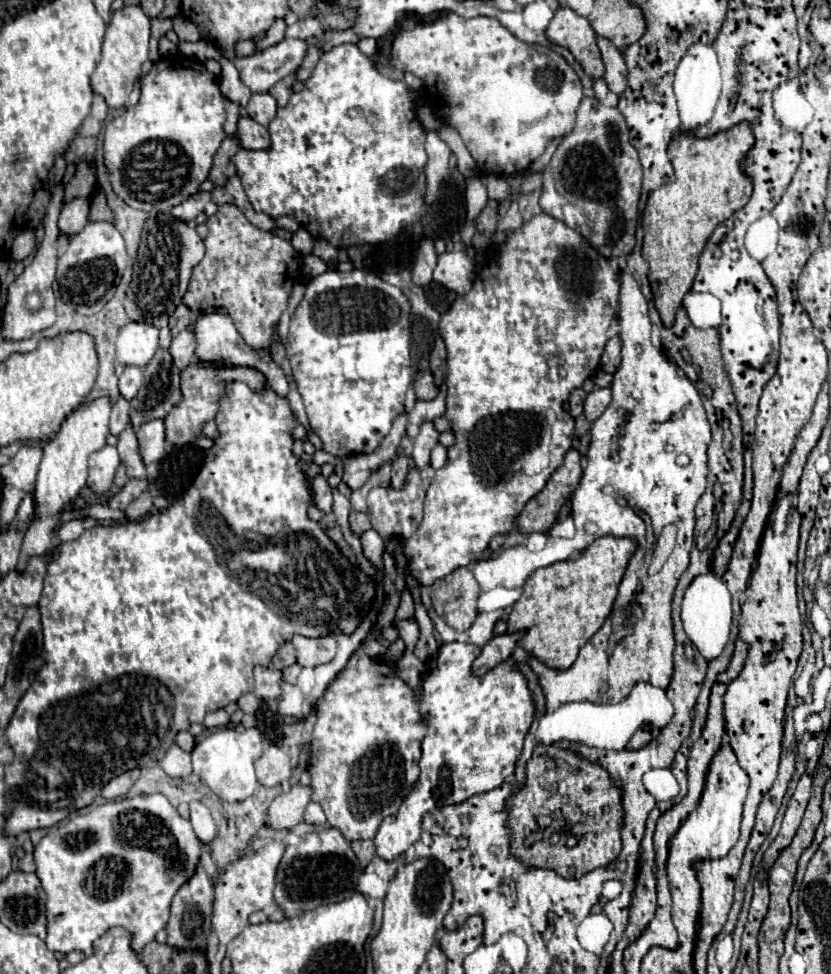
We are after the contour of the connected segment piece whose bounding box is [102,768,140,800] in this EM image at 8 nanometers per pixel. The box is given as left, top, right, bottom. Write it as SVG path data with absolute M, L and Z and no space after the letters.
M134 768L134 770L122 772L120 776L112 778L112 780L102 788L102 796L104 796L106 800L126 796L126 792L128 792L128 790L130 790L130 786L138 780L138 776L140 776L140 768Z

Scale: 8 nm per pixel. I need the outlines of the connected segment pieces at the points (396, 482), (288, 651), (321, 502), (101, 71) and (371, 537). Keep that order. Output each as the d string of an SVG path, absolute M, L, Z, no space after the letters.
M402 454L398 458L394 458L392 462L392 488L402 488L404 484L404 478L408 474L408 458Z
M284 642L284 644L278 648L278 652L274 654L274 658L272 658L272 666L278 668L278 670L282 670L282 668L294 664L294 662L296 662L294 646L292 646L290 642Z
M316 476L312 480L312 494L314 494L314 506L328 514L332 510L332 488L328 486L324 476Z
M124 6L112 14L112 20L104 36L102 60L98 62L94 74L90 76L92 90L104 96L108 108L122 108L128 102L128 96L142 70L142 64L148 58L148 38L150 38L150 18L142 12L140 6Z
M366 530L360 536L362 542L362 552L364 556L370 560L370 564L384 574L384 562L382 562L382 552L384 552L384 540L378 536L378 532L374 530Z

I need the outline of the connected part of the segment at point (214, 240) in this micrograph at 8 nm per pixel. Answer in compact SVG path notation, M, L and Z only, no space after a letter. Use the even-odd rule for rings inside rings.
M234 204L220 206L206 226L206 254L192 270L182 304L194 312L228 314L252 350L270 350L276 324L288 306L294 280L300 276L300 256L288 240L252 226Z

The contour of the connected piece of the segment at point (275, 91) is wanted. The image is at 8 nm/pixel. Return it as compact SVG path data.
M290 74L290 76L286 76L284 80L280 80L280 82L276 82L268 92L270 92L270 96L274 96L276 98L276 102L278 102L278 106L286 106L288 104L288 100L290 100L290 96L292 96L292 84L294 84L294 74Z

